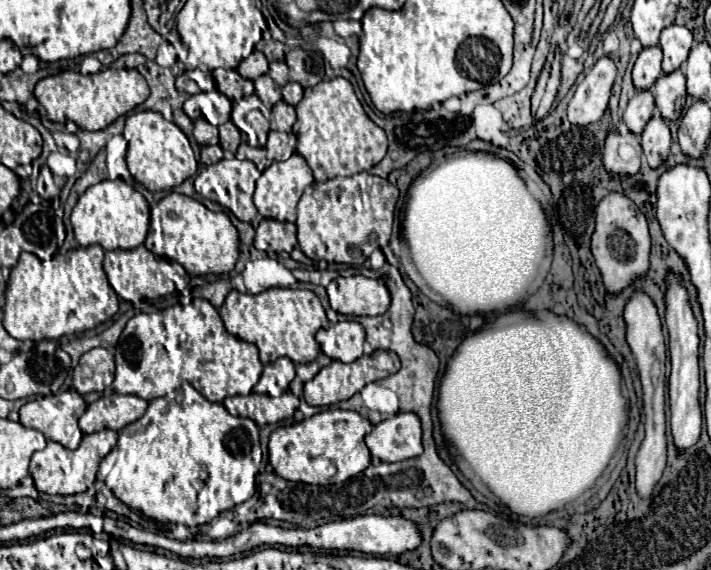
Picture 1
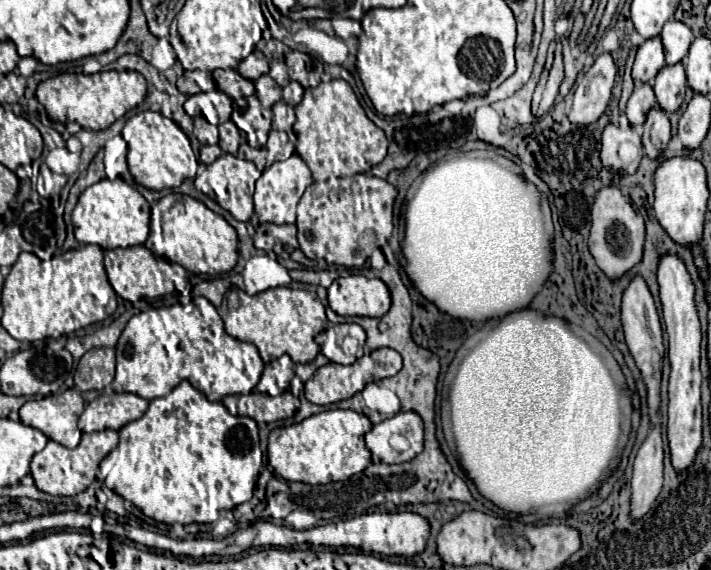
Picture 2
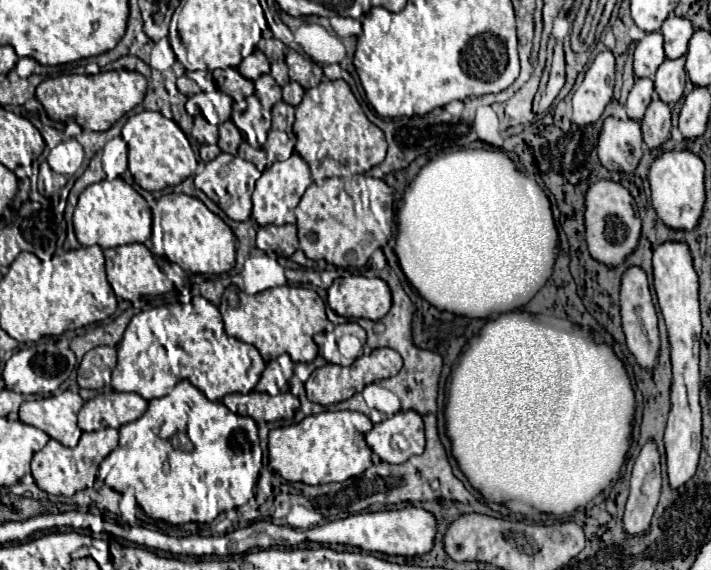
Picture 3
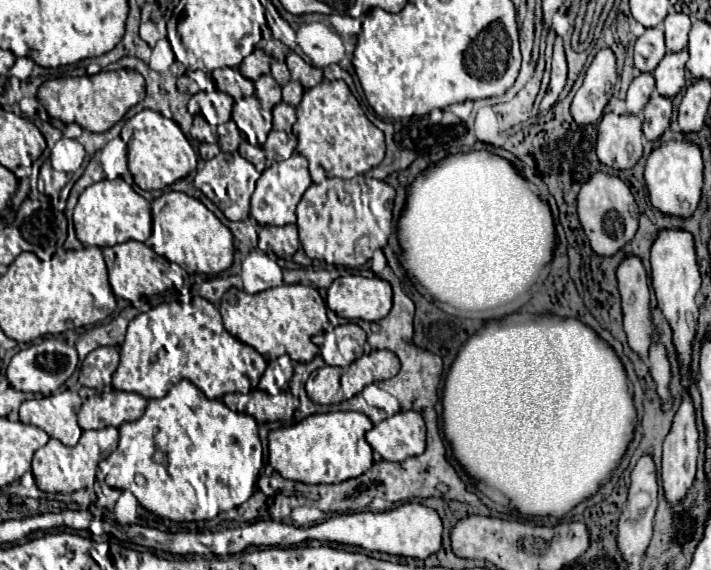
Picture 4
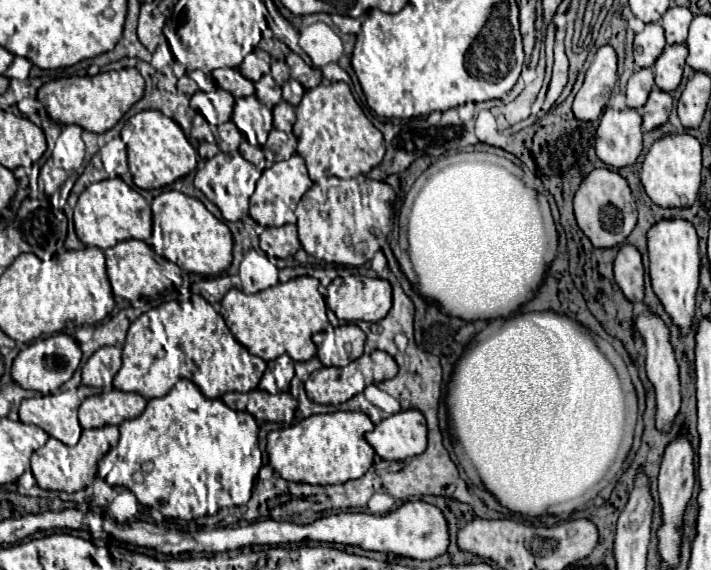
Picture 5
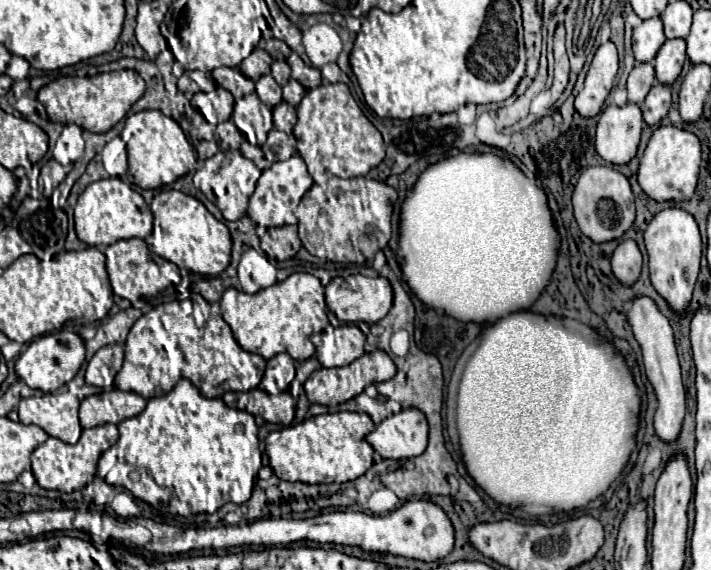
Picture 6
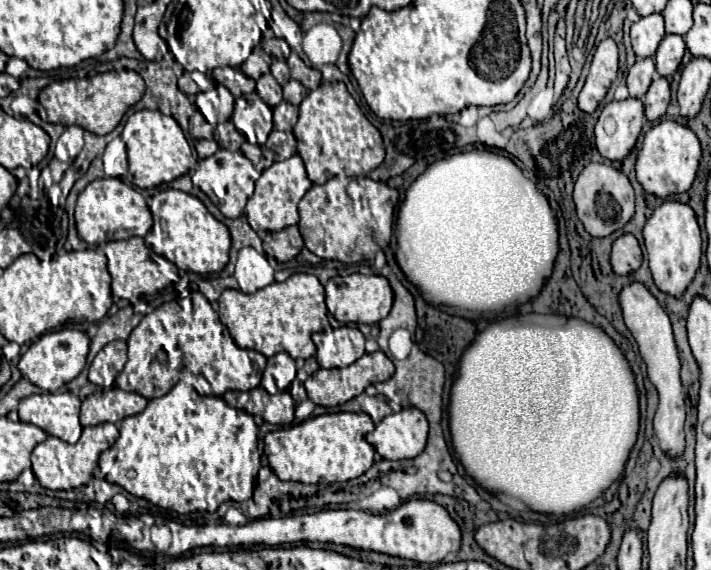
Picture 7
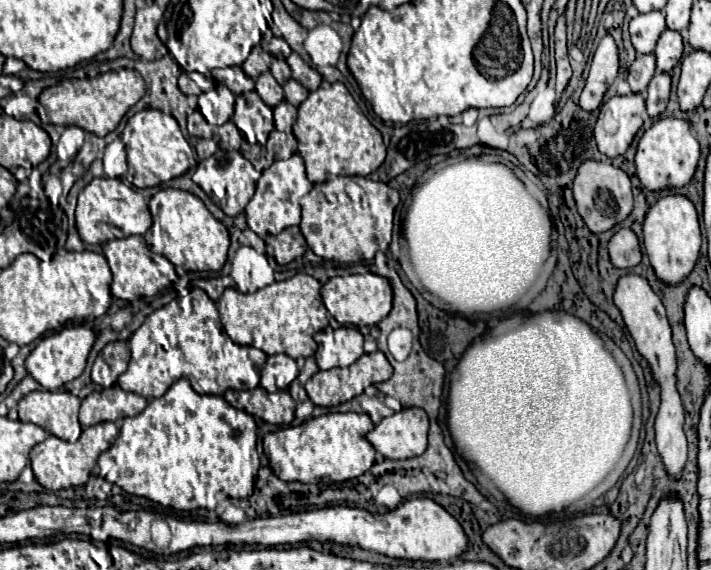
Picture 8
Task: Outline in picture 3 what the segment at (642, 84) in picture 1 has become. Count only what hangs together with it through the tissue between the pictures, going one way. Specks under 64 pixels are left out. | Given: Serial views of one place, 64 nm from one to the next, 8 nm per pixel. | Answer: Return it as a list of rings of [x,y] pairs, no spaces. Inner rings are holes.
[[[660,32],[646,34],[644,40],[638,42],[634,50],[634,76],[636,78],[652,78],[658,66],[666,60],[664,56],[664,40]]]

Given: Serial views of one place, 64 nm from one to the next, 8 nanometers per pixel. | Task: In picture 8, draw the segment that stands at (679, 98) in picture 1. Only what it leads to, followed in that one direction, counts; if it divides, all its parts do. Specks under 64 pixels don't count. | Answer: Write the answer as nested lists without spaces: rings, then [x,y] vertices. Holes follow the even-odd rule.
[[[664,30],[654,50],[658,72],[672,72],[672,68],[680,62],[682,52],[684,52],[682,36],[674,30]]]

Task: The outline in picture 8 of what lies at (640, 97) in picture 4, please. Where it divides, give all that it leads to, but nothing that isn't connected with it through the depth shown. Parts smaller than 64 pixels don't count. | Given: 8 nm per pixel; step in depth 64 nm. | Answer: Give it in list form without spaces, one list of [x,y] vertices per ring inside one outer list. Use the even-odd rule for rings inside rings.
[[[638,54],[634,64],[630,66],[628,78],[626,78],[628,84],[630,84],[630,90],[634,94],[644,94],[644,90],[648,88],[648,82],[654,76],[654,72],[656,72],[654,54]]]

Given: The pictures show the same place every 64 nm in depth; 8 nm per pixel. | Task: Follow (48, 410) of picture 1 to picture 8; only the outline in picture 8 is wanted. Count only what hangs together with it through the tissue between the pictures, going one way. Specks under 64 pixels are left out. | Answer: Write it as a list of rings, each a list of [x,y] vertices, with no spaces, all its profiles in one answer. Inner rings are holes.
[[[30,392],[18,403],[18,416],[22,422],[32,422],[66,442],[80,438],[82,426],[78,422],[80,400],[70,392]]]

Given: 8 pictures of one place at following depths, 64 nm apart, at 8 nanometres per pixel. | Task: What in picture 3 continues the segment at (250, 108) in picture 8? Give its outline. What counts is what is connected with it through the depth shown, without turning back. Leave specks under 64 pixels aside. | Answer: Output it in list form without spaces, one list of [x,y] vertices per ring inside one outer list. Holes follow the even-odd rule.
[[[255,95],[245,98],[238,105],[234,105],[232,121],[245,133],[246,141],[252,147],[261,147],[260,145],[266,142],[271,128],[271,114],[269,119],[262,115],[262,106]]]

